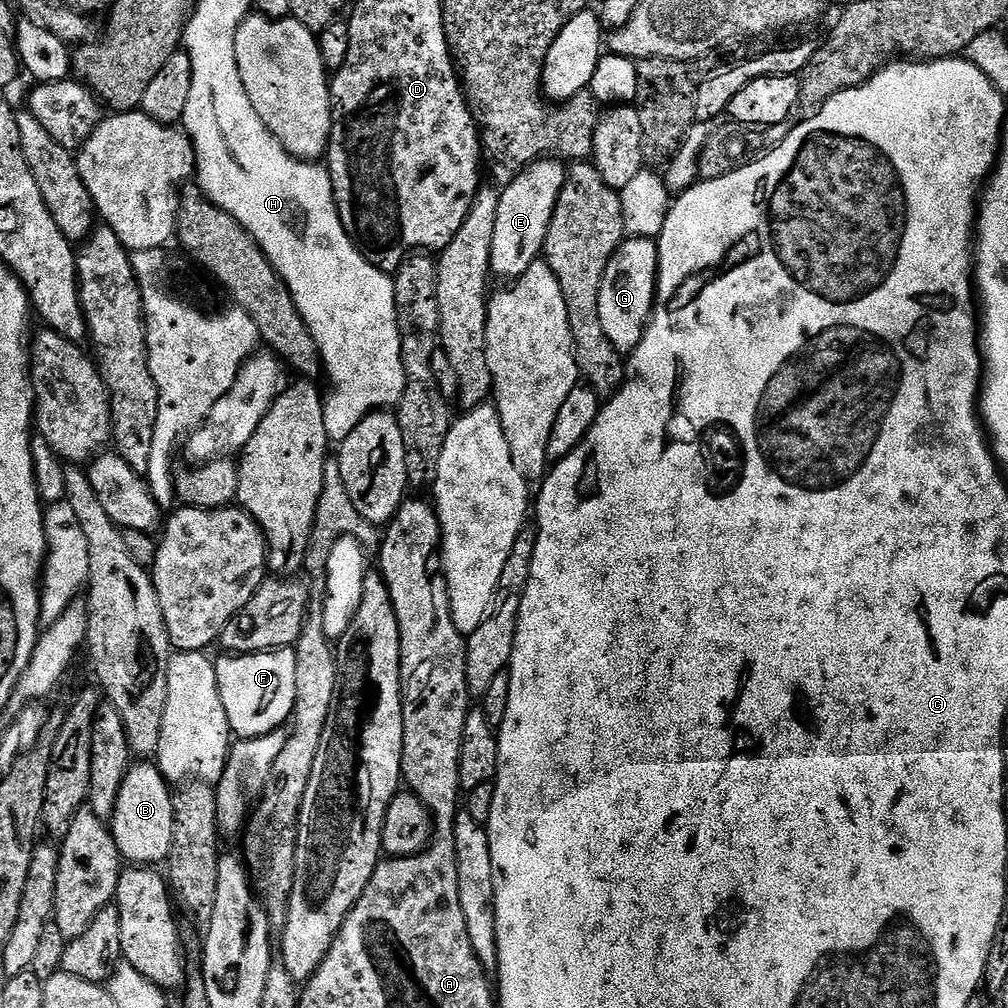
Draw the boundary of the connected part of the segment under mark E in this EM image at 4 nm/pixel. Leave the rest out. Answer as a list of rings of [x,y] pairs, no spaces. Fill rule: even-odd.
[[[541,158],[535,164],[520,169],[500,192],[498,223],[494,225],[494,242],[490,242],[491,275],[504,280],[500,282],[516,281],[541,259],[546,234],[550,230],[550,218],[554,214],[558,194],[562,194],[566,175],[565,165],[548,159],[552,158]]]

